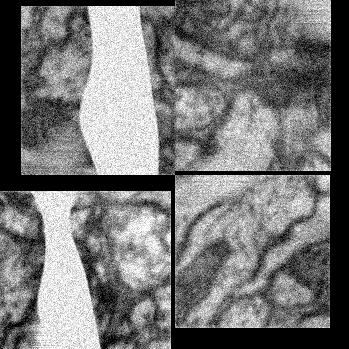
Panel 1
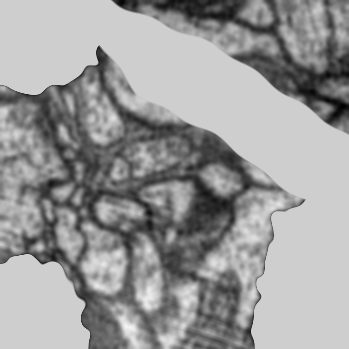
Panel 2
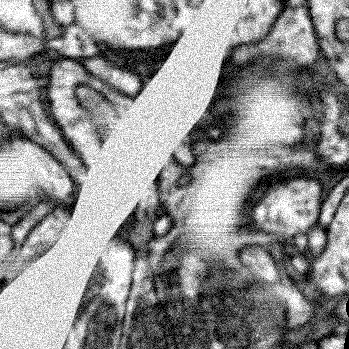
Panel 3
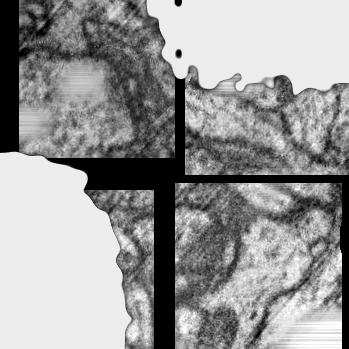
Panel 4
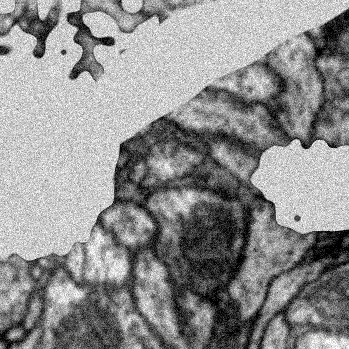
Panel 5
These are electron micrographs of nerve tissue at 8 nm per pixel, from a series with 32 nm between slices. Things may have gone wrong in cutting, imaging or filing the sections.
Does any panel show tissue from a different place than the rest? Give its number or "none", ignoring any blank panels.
3

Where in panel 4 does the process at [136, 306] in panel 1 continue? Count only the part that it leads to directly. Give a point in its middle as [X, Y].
[120, 198]

